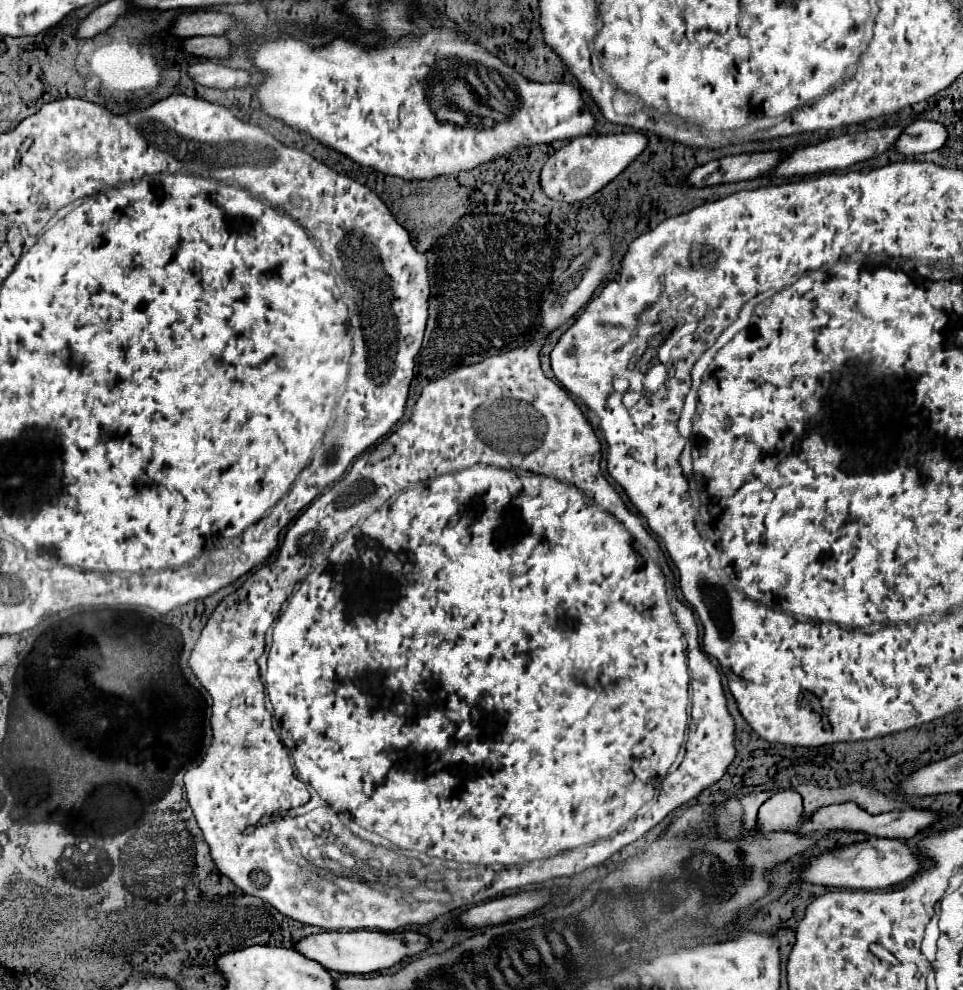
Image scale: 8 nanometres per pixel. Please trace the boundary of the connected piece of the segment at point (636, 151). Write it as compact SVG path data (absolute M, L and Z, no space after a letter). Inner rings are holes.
M619 133L619 135L595 135L595 137L577 137L555 151L541 171L541 187L547 197L555 201L583 201L597 193L603 185L613 181L625 167L631 165L647 147L649 139L643 133Z

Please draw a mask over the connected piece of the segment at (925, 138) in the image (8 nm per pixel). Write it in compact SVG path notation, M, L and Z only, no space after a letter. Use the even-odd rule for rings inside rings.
M915 121L901 133L897 141L897 151L903 155L919 155L929 153L947 141L947 129L937 121Z

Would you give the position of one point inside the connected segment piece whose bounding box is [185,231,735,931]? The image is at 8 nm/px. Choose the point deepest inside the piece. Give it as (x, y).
(527, 686)

